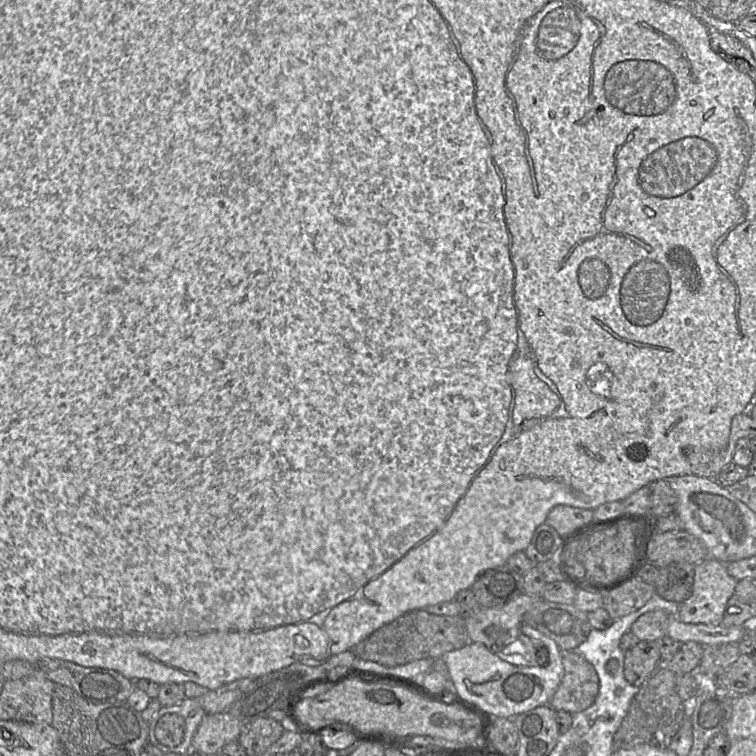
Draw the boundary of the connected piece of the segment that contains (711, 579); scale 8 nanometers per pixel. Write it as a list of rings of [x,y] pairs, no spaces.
[[[708,557],[695,564],[692,593],[679,604],[676,617],[685,623],[720,625],[726,604],[735,590],[737,581],[729,574],[726,564],[713,557]]]

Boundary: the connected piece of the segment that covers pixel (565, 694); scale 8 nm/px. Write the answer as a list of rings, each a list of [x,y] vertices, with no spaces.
[[[562,650],[564,668],[561,682],[550,700],[555,710],[575,714],[589,708],[599,692],[599,679],[594,667],[573,650]]]

